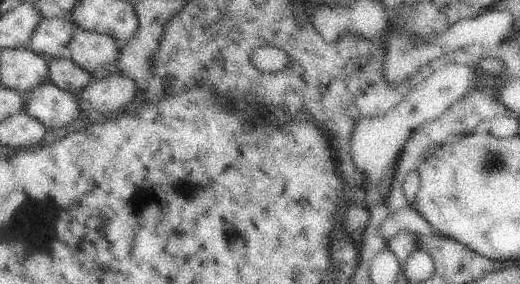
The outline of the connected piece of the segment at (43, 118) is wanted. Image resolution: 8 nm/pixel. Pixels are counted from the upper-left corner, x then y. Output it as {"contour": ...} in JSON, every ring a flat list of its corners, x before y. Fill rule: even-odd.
{"contour":[[49,82,23,93,29,118,39,120,47,130,67,131,81,127,87,121,81,114,79,100,75,93,67,92]]}

